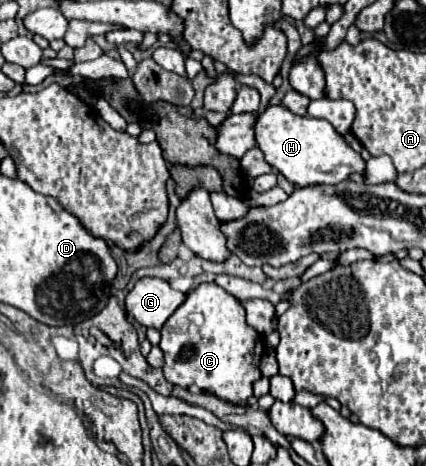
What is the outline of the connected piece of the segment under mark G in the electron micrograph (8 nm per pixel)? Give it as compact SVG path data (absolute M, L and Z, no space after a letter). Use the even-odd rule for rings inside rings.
M141 278L127 294L125 310L145 328L159 330L183 300L185 294L173 290L165 280Z

